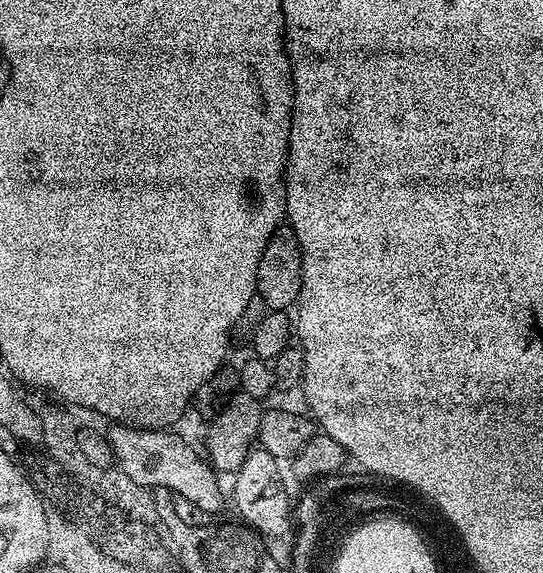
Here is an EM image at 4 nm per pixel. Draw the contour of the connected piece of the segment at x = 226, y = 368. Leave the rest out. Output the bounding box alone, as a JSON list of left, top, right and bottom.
[195,199,304,428]

